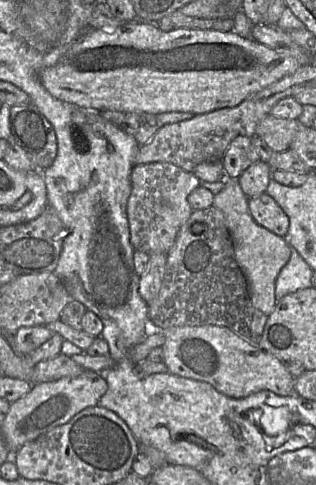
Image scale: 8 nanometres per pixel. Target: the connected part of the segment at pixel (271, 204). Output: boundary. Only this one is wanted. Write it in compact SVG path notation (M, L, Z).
M268 194L249 198L249 211L260 226L284 237L289 229L289 218L279 204Z

